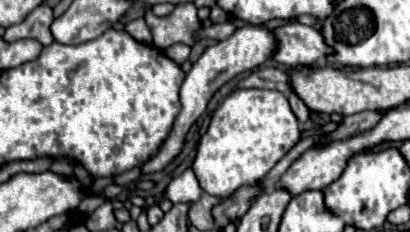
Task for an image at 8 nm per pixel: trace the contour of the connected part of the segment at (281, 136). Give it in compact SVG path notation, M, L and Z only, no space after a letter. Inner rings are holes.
M238 88L214 110L210 126L200 138L192 170L204 192L228 198L236 188L262 180L298 140L300 126L282 92Z

